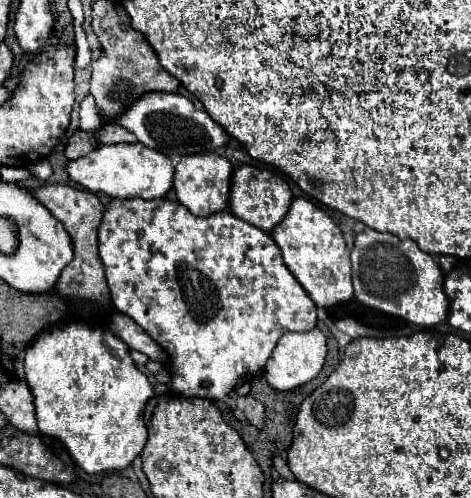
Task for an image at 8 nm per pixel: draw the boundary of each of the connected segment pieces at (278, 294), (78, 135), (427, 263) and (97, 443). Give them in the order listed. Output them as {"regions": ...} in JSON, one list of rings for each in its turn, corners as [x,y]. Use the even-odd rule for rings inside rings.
{"regions":[[[[115,198],[109,206],[107,212],[103,216],[103,222],[99,226],[99,256],[105,264],[105,274],[107,274],[107,284],[111,290],[111,300],[115,304],[115,308],[121,314],[131,316],[167,354],[169,354],[169,366],[173,368],[173,380],[171,380],[171,388],[183,396],[201,396],[201,398],[213,398],[213,400],[225,400],[227,394],[237,386],[237,382],[241,378],[255,378],[265,370],[265,364],[277,344],[277,340],[287,334],[287,332],[309,332],[311,328],[315,328],[317,322],[317,314],[315,314],[315,302],[309,298],[309,294],[303,290],[303,286],[295,280],[295,276],[287,270],[287,266],[281,260],[281,252],[275,246],[273,238],[235,218],[231,212],[221,210],[215,212],[211,216],[199,218],[193,216],[183,204],[179,202],[171,202],[167,198],[159,198],[159,200],[143,200],[143,198],[131,198],[131,200],[119,200]]],[[[75,132],[65,148],[65,156],[67,160],[75,160],[75,158],[81,158],[85,154],[89,154],[93,148],[97,146],[97,138],[93,134],[87,134],[87,132]]],[[[365,228],[361,234],[355,236],[355,246],[351,250],[351,268],[353,268],[353,288],[355,298],[373,310],[403,318],[417,326],[437,326],[447,322],[447,294],[443,292],[443,270],[435,256],[425,254],[417,248],[413,240],[399,240],[393,234],[377,232],[371,228]]],[[[63,322],[39,334],[25,354],[25,378],[35,396],[39,432],[61,440],[79,466],[87,474],[121,472],[133,464],[147,444],[147,428],[141,418],[153,386],[147,376],[135,368],[129,348],[111,330],[91,328],[85,322]]]]}

